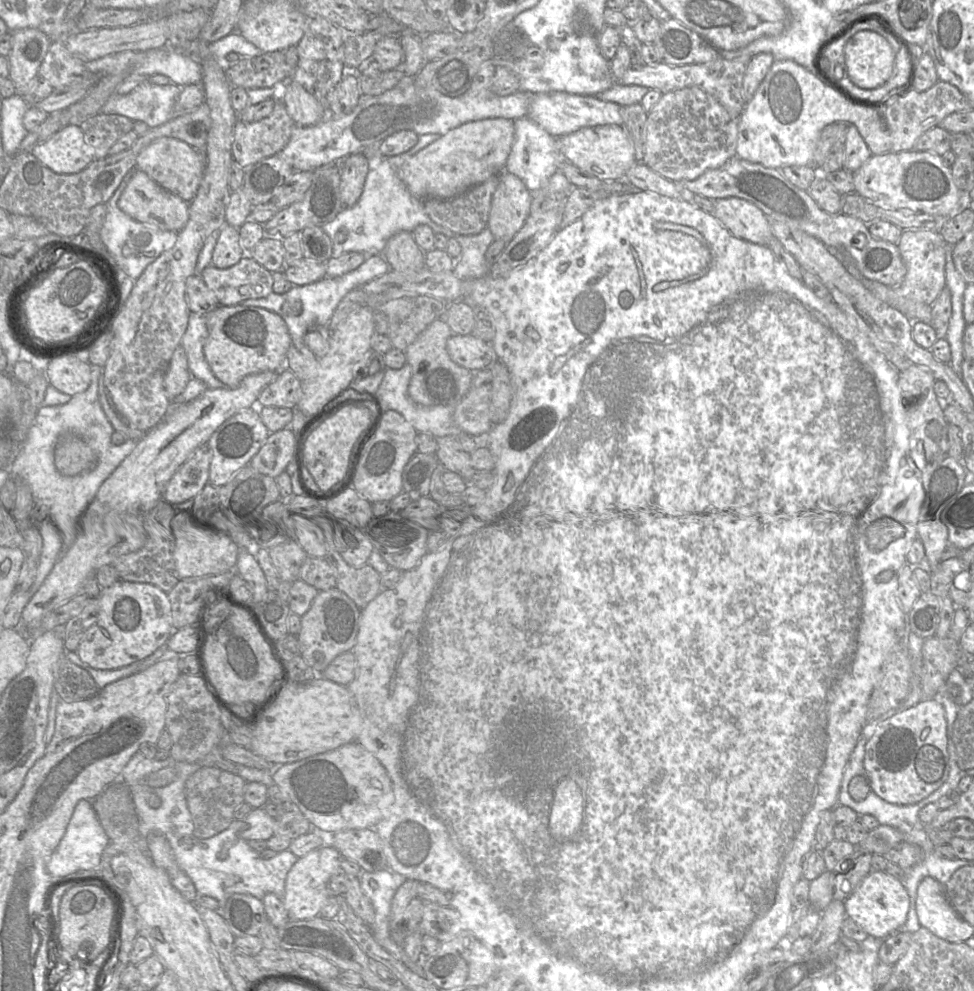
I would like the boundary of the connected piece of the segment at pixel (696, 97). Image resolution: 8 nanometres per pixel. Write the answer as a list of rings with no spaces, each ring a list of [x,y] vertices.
[[[699,87],[665,93],[647,115],[643,163],[663,178],[680,183],[695,180],[710,169],[723,166],[736,156],[738,119],[730,117],[723,106]]]

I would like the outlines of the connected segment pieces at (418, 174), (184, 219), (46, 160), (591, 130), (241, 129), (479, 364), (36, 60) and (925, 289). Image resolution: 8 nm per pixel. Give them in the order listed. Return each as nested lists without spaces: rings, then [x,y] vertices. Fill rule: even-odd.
[[[490,118],[465,123],[407,159],[397,175],[415,197],[448,200],[504,171],[515,138],[514,120]]]
[[[136,168],[118,200],[119,208],[131,218],[175,232],[180,231],[188,222],[189,205],[190,202],[164,189],[145,172]]]
[[[79,125],[63,127],[45,142],[36,145],[31,153],[58,174],[78,173],[95,159]]]
[[[618,125],[584,127],[557,139],[563,159],[599,180],[625,180],[625,174],[636,162],[634,145]]]
[[[280,100],[272,113],[261,120],[250,123],[237,120],[233,132],[233,159],[244,169],[281,152],[294,127],[294,121]]]
[[[453,334],[446,349],[453,362],[470,371],[488,369],[497,359],[493,344],[473,335]]]
[[[24,28],[12,32],[12,49],[8,55],[9,78],[13,81],[16,93],[24,97],[28,92],[29,83],[38,76],[40,65],[42,64],[50,46],[52,39],[44,32],[35,28]]]
[[[905,230],[898,242],[906,275],[901,282],[902,296],[932,306],[942,289],[946,287],[945,264],[947,243],[940,232],[929,230]]]

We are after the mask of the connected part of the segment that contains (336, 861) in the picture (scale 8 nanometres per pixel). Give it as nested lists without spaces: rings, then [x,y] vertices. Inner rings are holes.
[[[323,845],[297,859],[286,876],[285,891],[282,897],[290,919],[303,920],[318,916],[329,898],[329,880],[337,871],[341,870],[341,860],[342,855],[331,845]]]

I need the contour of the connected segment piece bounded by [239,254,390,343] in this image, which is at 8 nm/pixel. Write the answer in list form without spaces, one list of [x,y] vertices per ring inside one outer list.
[[[380,254],[367,256],[366,260],[355,270],[335,278],[323,278],[312,284],[293,286],[284,294],[272,292],[267,297],[248,299],[239,305],[255,306],[267,309],[282,317],[285,321],[293,343],[304,343],[305,334],[315,326],[328,326],[336,308],[344,296],[355,288],[386,274],[390,270],[387,261]]]

